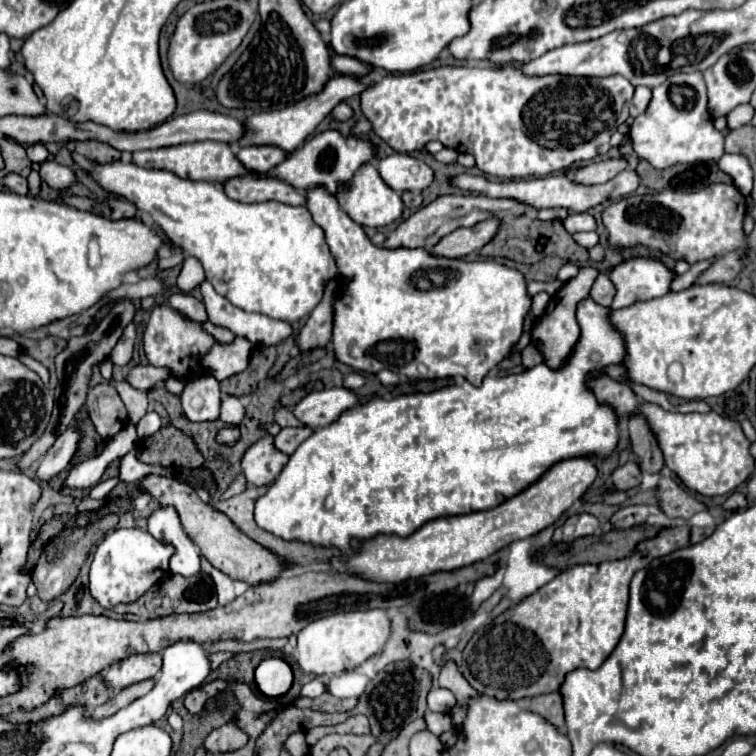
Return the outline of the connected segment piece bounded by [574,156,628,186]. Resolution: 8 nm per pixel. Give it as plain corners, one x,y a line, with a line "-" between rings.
624,156
620,158
608,158
608,160
600,160
600,162
592,162
584,168
580,168
576,174
574,174
574,180
580,182
580,184
602,184
602,182
608,182
612,180
616,174
620,174
622,170
628,168
628,162

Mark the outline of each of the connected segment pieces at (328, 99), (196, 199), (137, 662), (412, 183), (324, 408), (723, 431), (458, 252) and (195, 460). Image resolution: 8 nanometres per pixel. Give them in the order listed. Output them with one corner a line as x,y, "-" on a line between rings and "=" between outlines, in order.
334,74
324,88
318,94
312,94
292,106
286,106
282,110
276,112
266,112
266,114
256,114
250,116
244,126
248,128
248,132
252,132
252,136
244,136
244,140
240,140
240,146
248,146
248,144
272,144
272,146
280,146
288,152
292,152
298,144
302,144
312,132
314,128
320,124
320,120
330,114
330,110
340,102
346,100
350,96
362,94
366,88
370,88
374,84
374,80
366,74
366,76
346,76
346,74
=
122,152
120,160
112,164
94,164
96,182
130,200
140,212
152,216
154,226
173,245
180,246
188,256
202,262
206,280
218,294
246,312
260,312
268,318
294,322
312,312
322,300
324,282
336,276
336,264
328,252
322,228
312,220
306,206
288,206
280,202
244,204
226,196
222,186
210,182
190,182
172,172
142,168
132,162
131,153
=
160,654
148,656
130,656
128,660
120,660
112,664
112,668
104,670
104,682
110,690
124,690
136,682
150,680
158,674
162,666
=
392,154
378,162
382,180
396,192
424,190
434,182
434,170
408,154
=
328,388
320,392
312,392
302,398
294,408
292,414
312,428
322,428
332,424
342,412
350,410
358,402
358,396
346,388
=
588,376
588,390
594,392
598,404
610,406
618,420
630,420
632,416
644,416
648,428
658,440
664,452
666,466
682,480
682,484
702,496
722,496
740,486
754,470
754,458
748,452
750,440
734,420
726,420
716,412
708,414
678,414
666,412
656,404
640,400
628,384
616,382
608,376
=
484,220
470,228
458,228
450,234
446,234
436,246
430,248
432,256
444,256
444,258
464,258
472,252
478,252
484,244
492,240
492,236
498,230
498,220
=
172,424
144,438
144,442
138,444
136,456
146,464
164,468
198,468
204,464
204,456
194,440

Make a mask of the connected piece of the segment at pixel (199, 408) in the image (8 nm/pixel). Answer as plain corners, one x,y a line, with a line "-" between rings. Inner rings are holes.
200,374
186,384
180,394
186,418
192,422
218,420
220,414
220,384
210,374

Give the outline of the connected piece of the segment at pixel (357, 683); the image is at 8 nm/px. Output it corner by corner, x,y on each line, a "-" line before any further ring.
346,672
328,680
328,692
336,698
358,698
368,684
368,678
358,672

